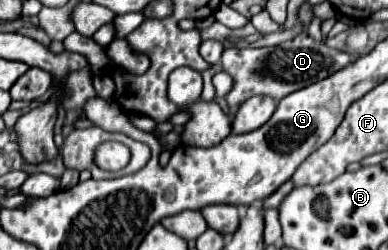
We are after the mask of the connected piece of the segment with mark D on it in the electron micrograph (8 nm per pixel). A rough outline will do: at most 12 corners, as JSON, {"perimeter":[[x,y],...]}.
{"perimeter":[[308,33],[278,47],[226,49],[224,99],[274,101],[346,67]]}

